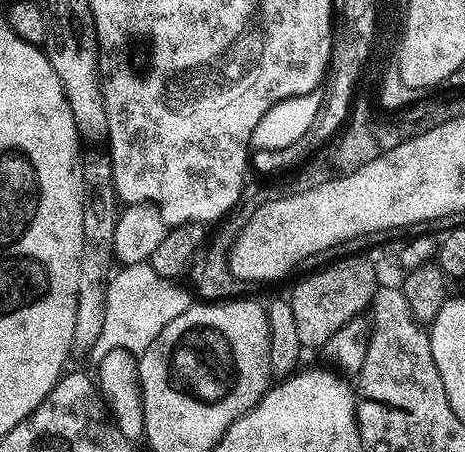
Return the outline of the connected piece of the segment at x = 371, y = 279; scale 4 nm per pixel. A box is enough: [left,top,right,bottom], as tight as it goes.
[289,256,377,348]

